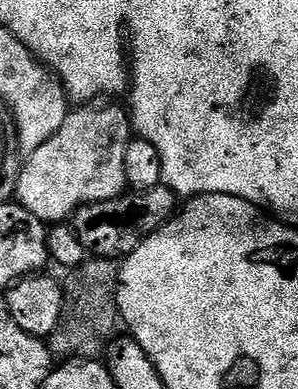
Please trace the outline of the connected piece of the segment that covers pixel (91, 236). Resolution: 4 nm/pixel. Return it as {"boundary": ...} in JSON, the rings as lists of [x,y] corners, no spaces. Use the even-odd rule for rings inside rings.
{"boundary":[[[157,185],[143,194],[127,192],[122,197],[107,202],[81,206],[74,214],[72,225],[76,236],[80,238],[80,244],[84,244],[87,255],[121,260],[131,254],[146,237],[170,221],[179,209],[179,195],[175,194],[171,186]]]}

